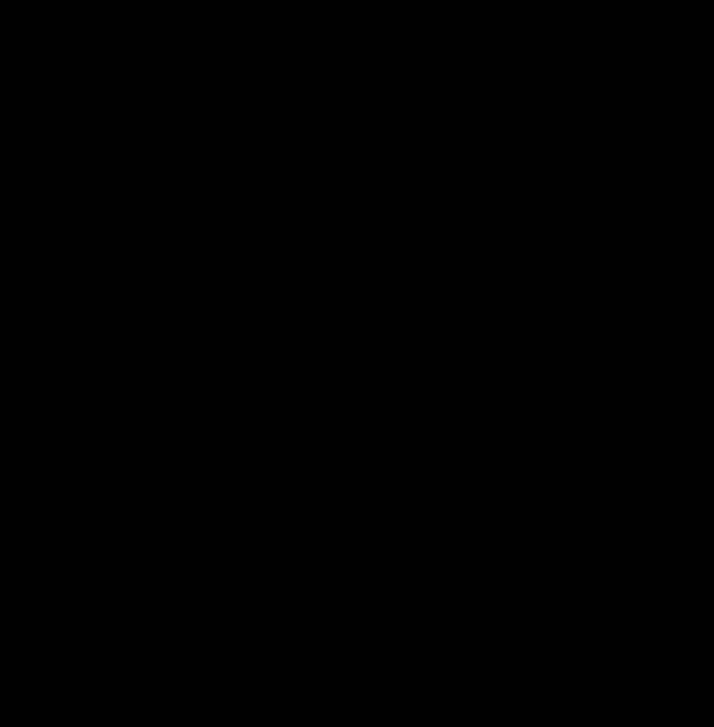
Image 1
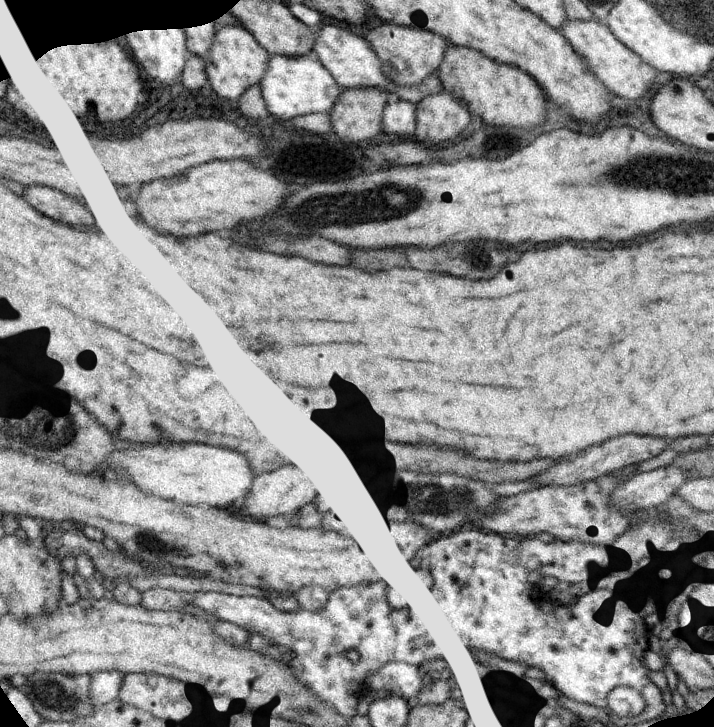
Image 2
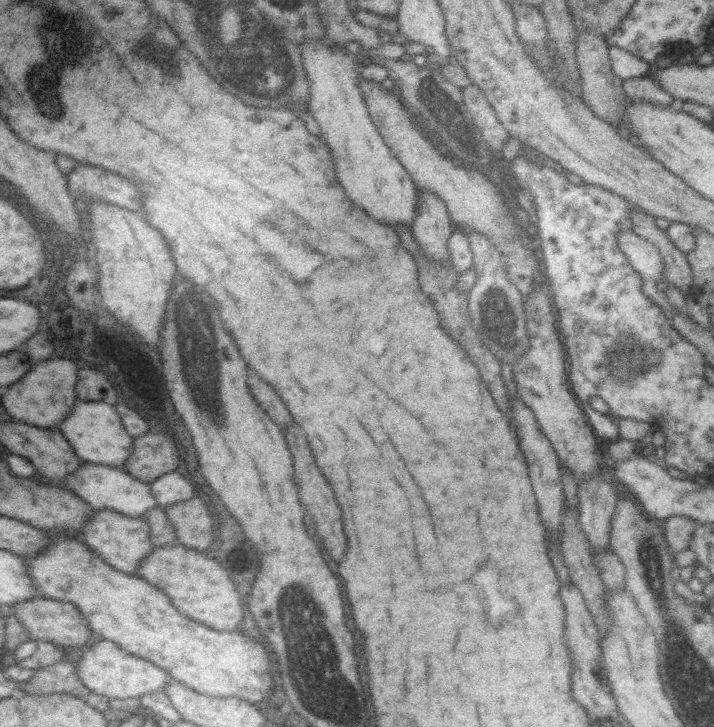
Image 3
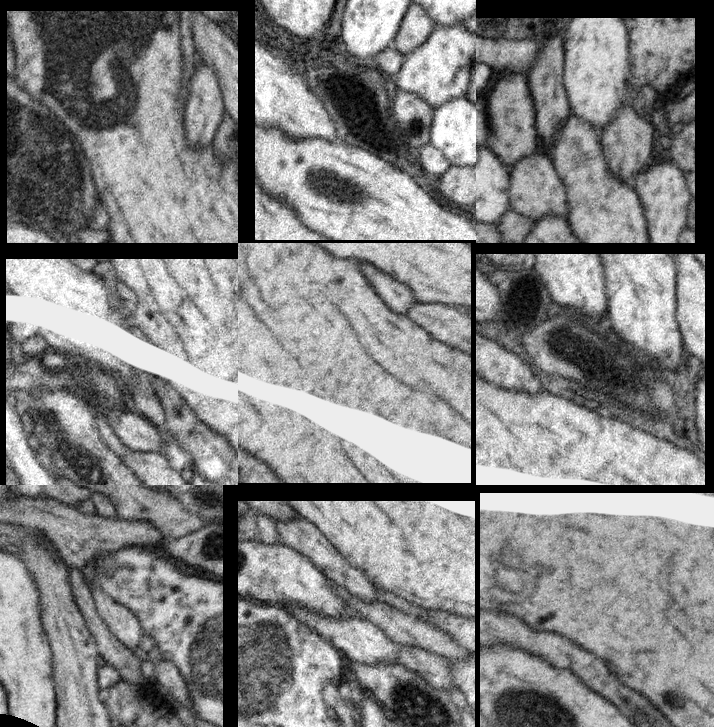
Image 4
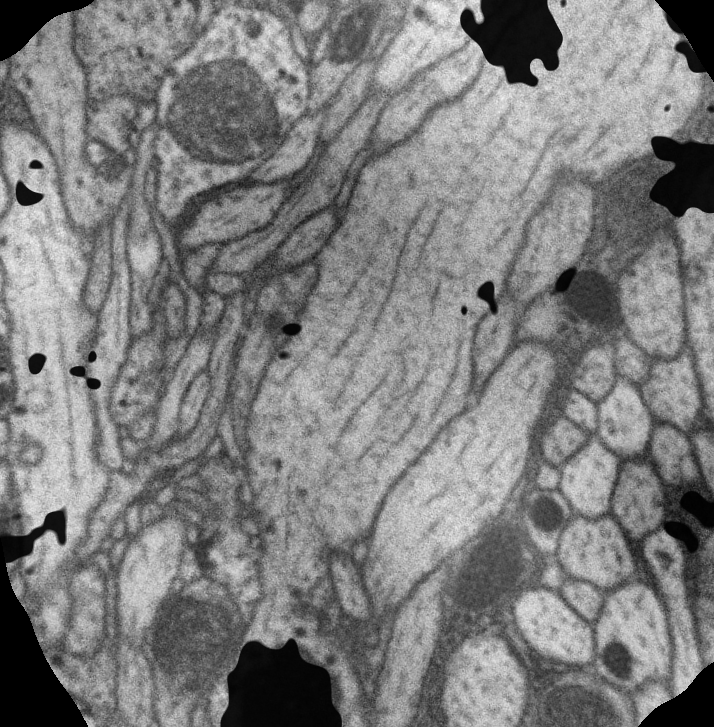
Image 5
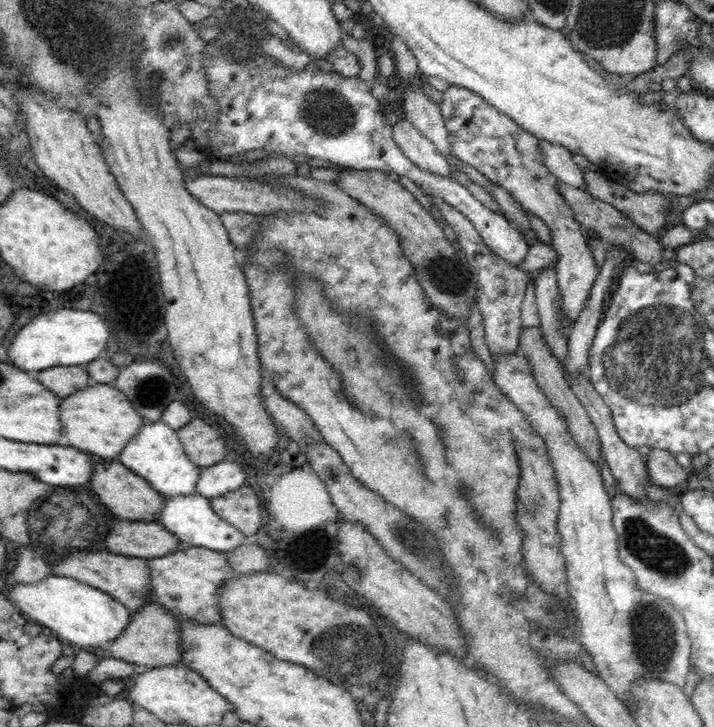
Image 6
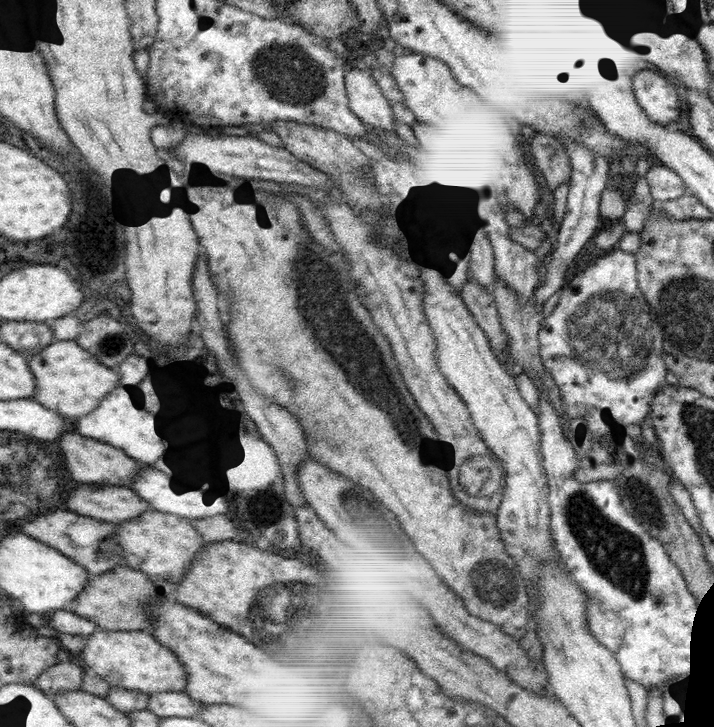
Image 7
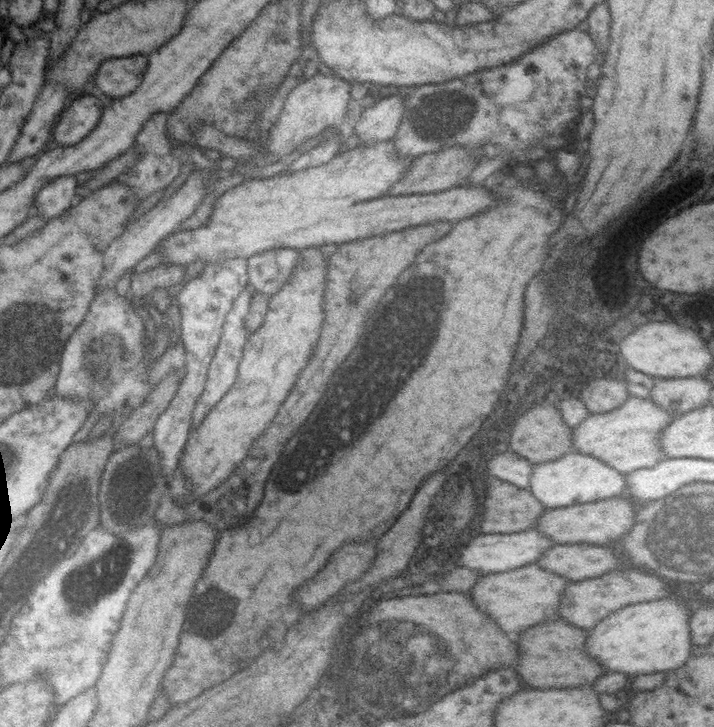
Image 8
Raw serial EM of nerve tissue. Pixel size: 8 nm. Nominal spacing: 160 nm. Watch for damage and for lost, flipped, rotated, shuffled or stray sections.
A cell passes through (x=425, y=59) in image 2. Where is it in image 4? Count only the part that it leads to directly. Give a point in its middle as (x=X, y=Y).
(x=535, y=193)

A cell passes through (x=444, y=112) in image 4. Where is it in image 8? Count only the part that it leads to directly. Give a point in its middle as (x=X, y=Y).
(x=576, y=478)

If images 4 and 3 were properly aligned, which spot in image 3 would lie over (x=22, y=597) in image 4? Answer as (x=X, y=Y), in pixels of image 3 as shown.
(x=619, y=137)

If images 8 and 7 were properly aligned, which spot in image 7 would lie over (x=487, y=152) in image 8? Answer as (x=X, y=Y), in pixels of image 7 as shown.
(x=242, y=107)

